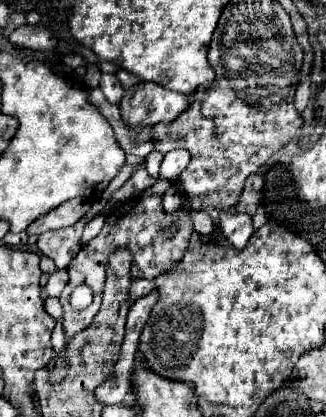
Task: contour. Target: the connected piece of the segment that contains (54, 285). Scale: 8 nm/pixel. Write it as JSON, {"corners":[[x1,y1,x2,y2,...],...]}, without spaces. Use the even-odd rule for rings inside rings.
{"corners":[[57,270,53,272,49,278,47,278,47,284,45,284,45,290,49,296,59,296,63,292,67,284,67,272,65,270]]}

